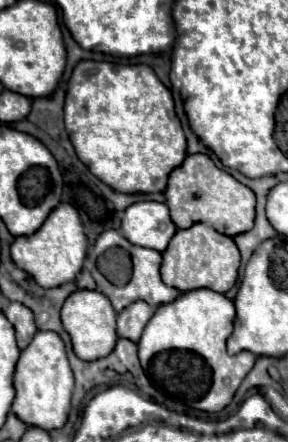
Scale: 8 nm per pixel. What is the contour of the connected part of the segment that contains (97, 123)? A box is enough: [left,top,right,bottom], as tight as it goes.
[64,61,186,193]

